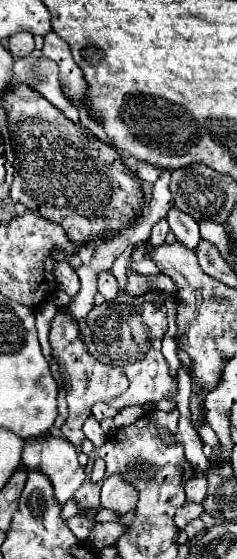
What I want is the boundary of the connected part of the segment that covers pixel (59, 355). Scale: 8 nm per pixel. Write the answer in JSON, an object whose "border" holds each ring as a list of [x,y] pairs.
{"border":[[[61,307],[55,317],[51,319],[51,327],[49,327],[49,343],[51,343],[51,351],[55,361],[59,363],[59,373],[63,377],[65,383],[65,391],[67,391],[67,405],[69,405],[69,419],[65,421],[65,425],[61,427],[61,433],[75,445],[81,447],[85,435],[81,431],[85,419],[91,415],[91,407],[97,401],[109,401],[119,397],[125,389],[127,389],[127,377],[119,367],[111,367],[111,365],[103,365],[101,361],[97,361],[89,351],[87,345],[83,343],[81,335],[79,335],[79,325],[77,319],[71,317],[71,313]]]}

